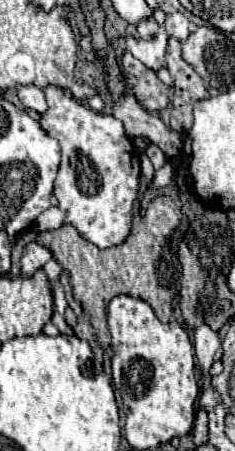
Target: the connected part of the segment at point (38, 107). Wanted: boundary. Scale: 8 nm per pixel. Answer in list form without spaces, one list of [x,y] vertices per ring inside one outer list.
[[[32,84],[30,86],[20,86],[18,88],[18,98],[26,108],[32,108],[40,114],[48,110],[48,104],[44,100],[44,92],[38,86],[32,86]]]

